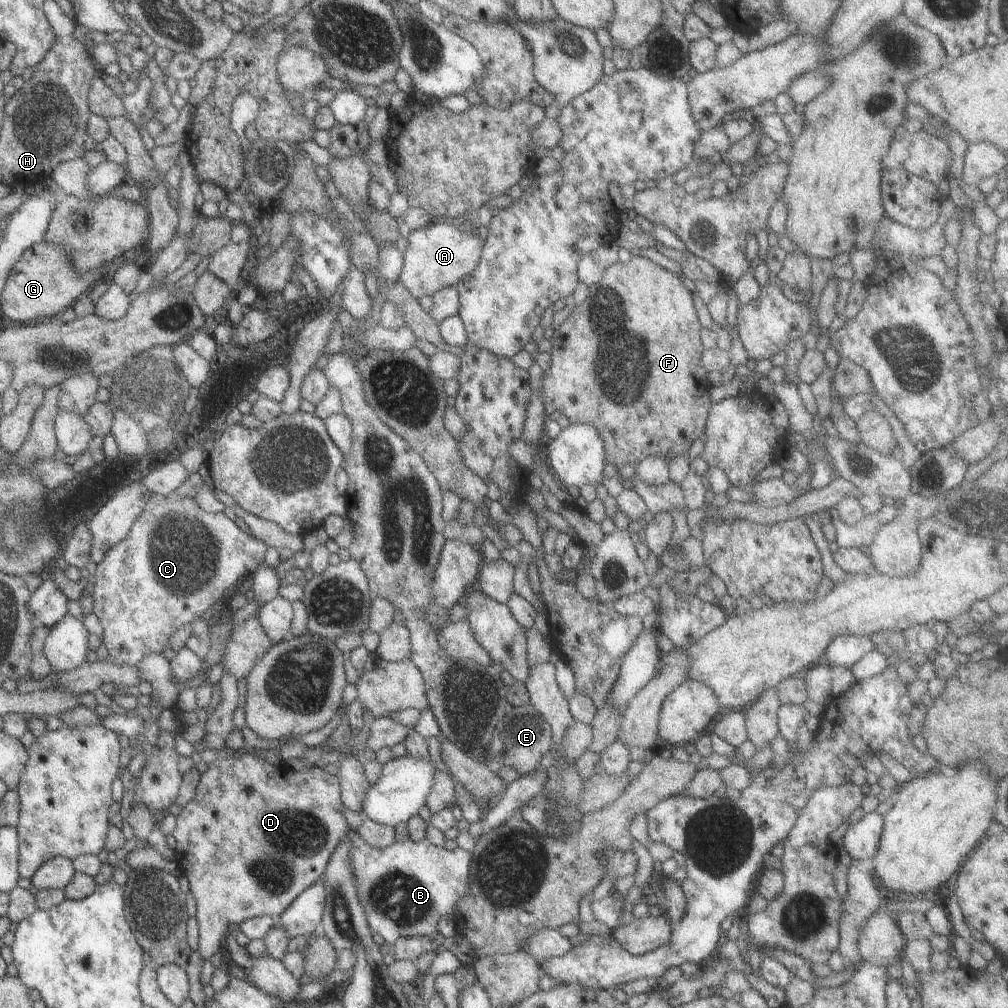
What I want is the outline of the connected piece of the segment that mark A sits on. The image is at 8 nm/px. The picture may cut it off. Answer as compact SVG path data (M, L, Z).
M434 220L411 231L406 238L407 250L402 254L402 268L396 282L415 300L430 298L441 288L454 286L477 267L482 241L474 229L460 221Z

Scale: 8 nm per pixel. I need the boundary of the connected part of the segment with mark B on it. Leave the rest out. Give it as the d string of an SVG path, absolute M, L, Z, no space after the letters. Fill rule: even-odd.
M350 829L344 838L349 842L348 866L368 930L371 934L380 936L389 946L400 938L435 934L441 916L453 914L456 905L468 894L468 875L472 860L469 851L458 847L445 850L444 847L430 844L425 838L411 841L408 836L387 847L371 847Z

